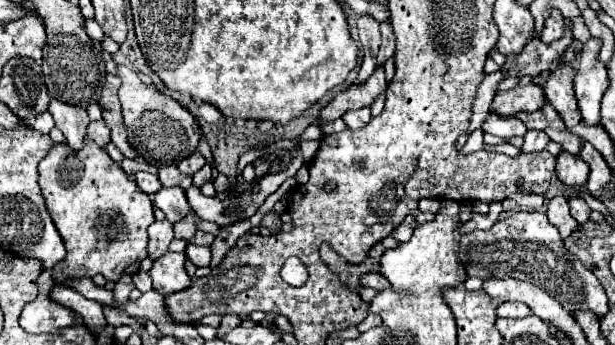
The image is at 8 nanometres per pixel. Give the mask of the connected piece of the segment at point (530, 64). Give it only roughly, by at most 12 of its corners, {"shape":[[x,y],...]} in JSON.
{"shape":[[565,37],[545,45],[531,39],[521,53],[499,67],[507,77],[535,77],[549,69],[573,41]]}

